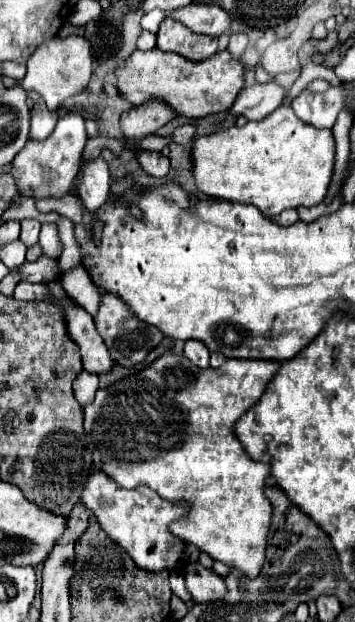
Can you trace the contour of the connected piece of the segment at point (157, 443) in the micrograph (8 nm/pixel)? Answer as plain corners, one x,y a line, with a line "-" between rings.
162,355
144,371
120,379
112,387
98,389
92,405
84,407
84,429
92,447
94,463
120,487
148,485
168,501
188,501
192,511
170,531
206,551
214,561
240,569
246,577
260,575
266,557
272,505
264,495
264,481
272,473
270,463
254,461
234,433
234,423
266,393
268,383
280,369
280,361
228,359
222,367
200,369
184,355

